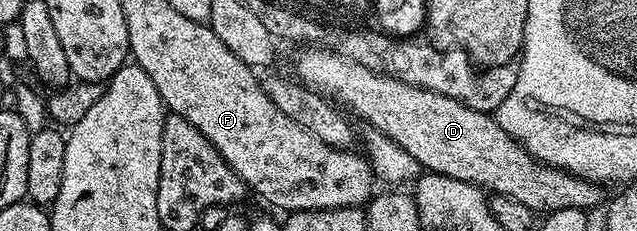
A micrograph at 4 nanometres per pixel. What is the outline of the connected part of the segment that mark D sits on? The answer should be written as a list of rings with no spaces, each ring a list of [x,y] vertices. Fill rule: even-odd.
[[[327,47],[304,49],[307,50],[295,61],[294,76],[313,91],[322,93],[328,99],[334,99],[344,110],[352,109],[361,120],[368,121],[367,125],[372,130],[384,133],[399,143],[405,151],[409,151],[409,154],[417,159],[417,163],[422,165],[426,172],[449,175],[449,179],[461,179],[465,183],[473,183],[492,194],[509,195],[509,199],[518,199],[521,203],[525,203],[525,207],[535,210],[539,215],[562,209],[588,211],[587,209],[593,208],[594,205],[604,204],[605,196],[603,197],[602,191],[599,190],[602,188],[596,182],[566,173],[563,169],[547,165],[529,155],[529,151],[525,151],[523,145],[516,143],[501,128],[492,114],[465,107],[465,103],[457,103],[457,99],[449,99],[440,93],[413,87],[409,83],[401,83],[395,77],[386,76],[374,68],[371,70],[369,66],[362,65],[351,57],[330,53]]]

